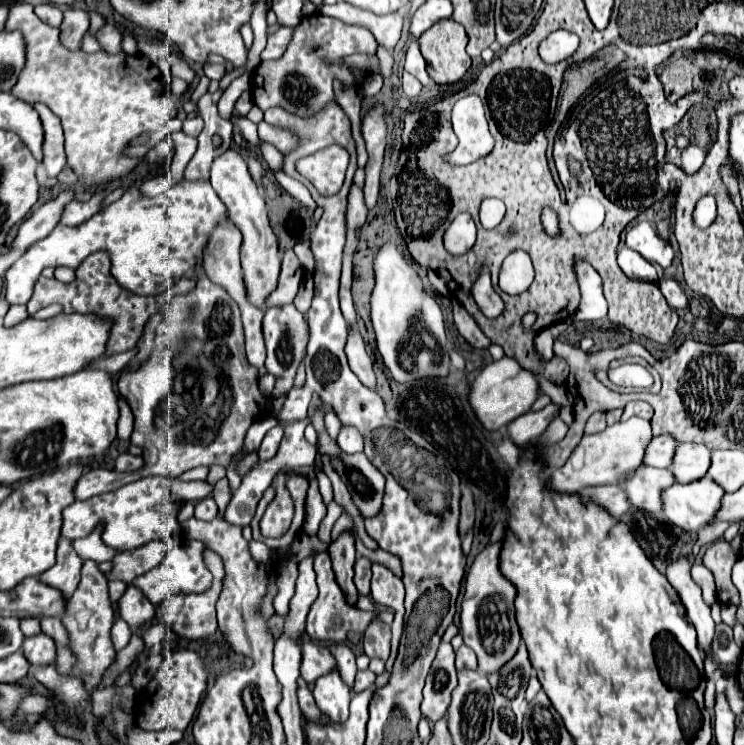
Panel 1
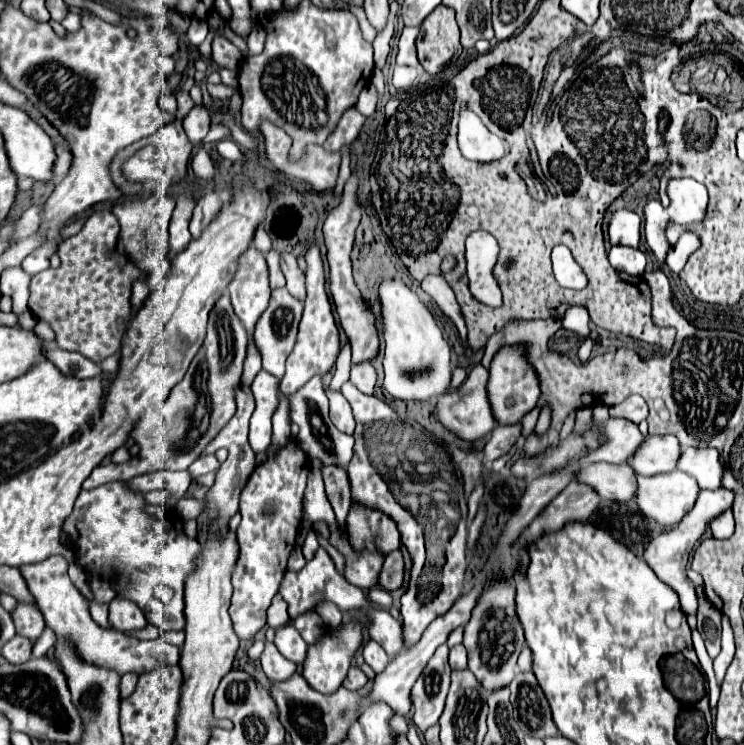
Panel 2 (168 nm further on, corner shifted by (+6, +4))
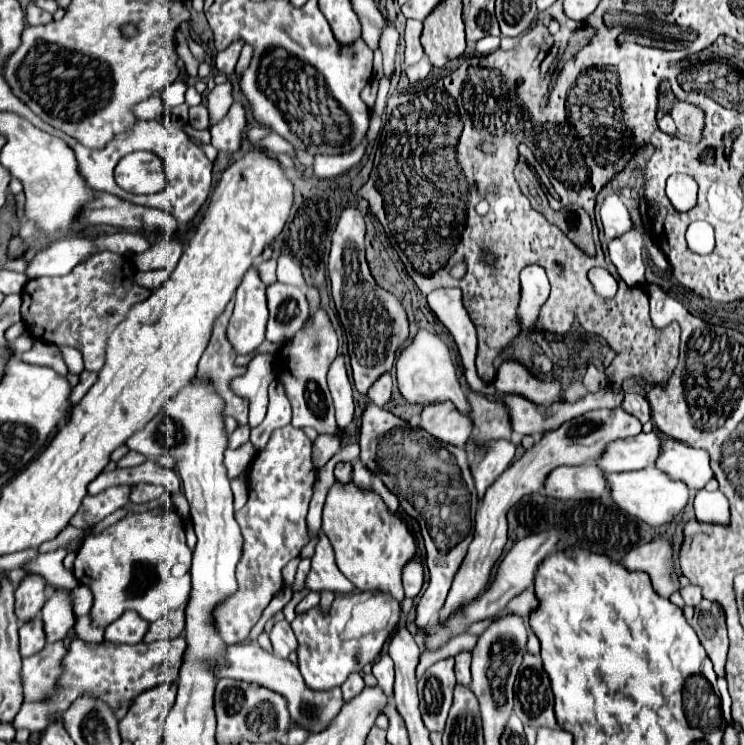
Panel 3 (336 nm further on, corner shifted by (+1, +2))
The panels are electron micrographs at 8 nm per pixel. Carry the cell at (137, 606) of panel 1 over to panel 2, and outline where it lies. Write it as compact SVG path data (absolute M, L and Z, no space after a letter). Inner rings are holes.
M114 598L110 602L110 624L114 630L128 632L146 626L148 620L140 606L136 606L136 602L130 602L126 598Z

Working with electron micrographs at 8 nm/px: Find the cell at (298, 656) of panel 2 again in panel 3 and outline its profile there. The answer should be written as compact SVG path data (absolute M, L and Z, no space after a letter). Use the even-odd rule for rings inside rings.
M287 620L277 622L277 624L271 628L269 638L271 638L273 654L279 656L279 658L287 658L291 652L297 650L297 638L295 638L295 634L291 632L291 626L289 626Z

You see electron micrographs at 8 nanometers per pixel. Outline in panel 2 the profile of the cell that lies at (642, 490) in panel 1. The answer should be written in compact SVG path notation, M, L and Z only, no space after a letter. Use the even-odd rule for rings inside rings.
M610 462L590 464L578 472L578 480L594 486L594 490L598 490L602 498L614 502L634 500L638 490L636 472L628 464L624 466L610 464Z

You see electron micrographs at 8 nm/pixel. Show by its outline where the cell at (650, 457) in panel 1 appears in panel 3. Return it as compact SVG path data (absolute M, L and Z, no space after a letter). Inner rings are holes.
M601 408L587 412L583 416L577 416L569 422L563 422L557 430L547 432L537 444L533 444L517 462L513 462L487 490L485 502L481 502L477 516L475 516L475 538L469 544L469 552L457 570L451 590L447 594L445 606L441 608L437 620L439 624L445 624L447 618L455 612L461 612L463 606L473 602L489 584L491 570L499 556L503 554L503 548L507 544L507 512L521 500L521 496L527 496L531 492L539 492L543 488L543 480L547 478L547 472L557 466L579 466L585 462L593 462L599 458L599 452L617 438L635 436L641 432L641 422L635 420L635 416L627 414L623 408Z

